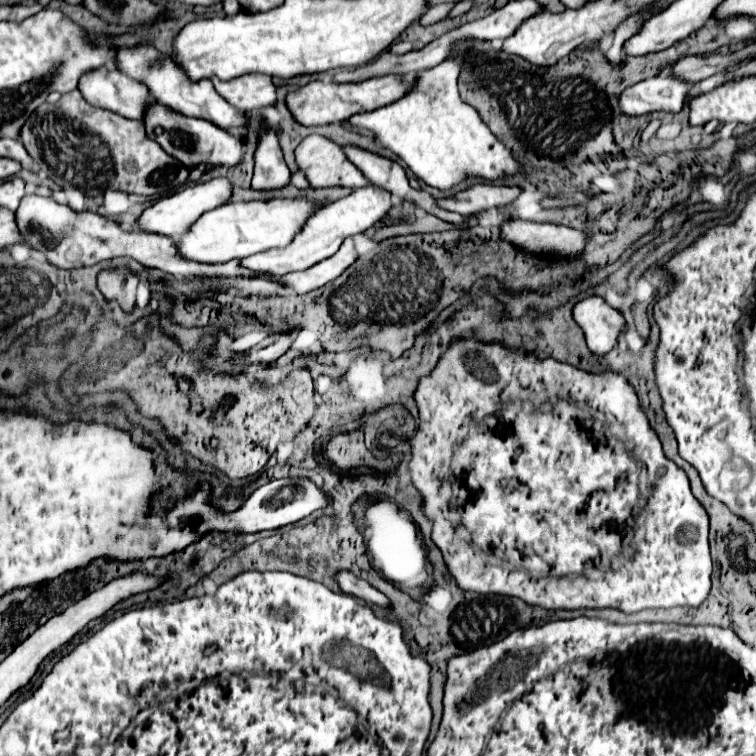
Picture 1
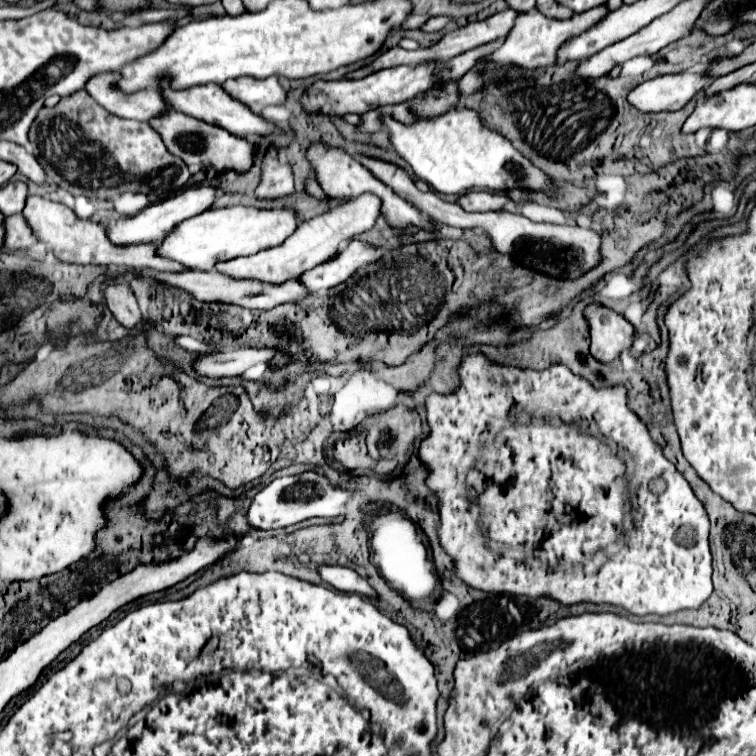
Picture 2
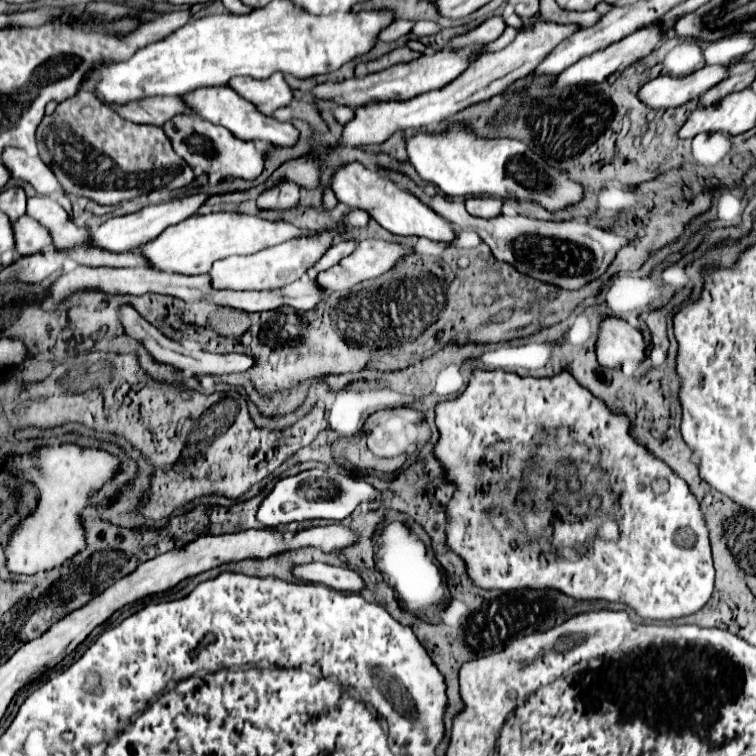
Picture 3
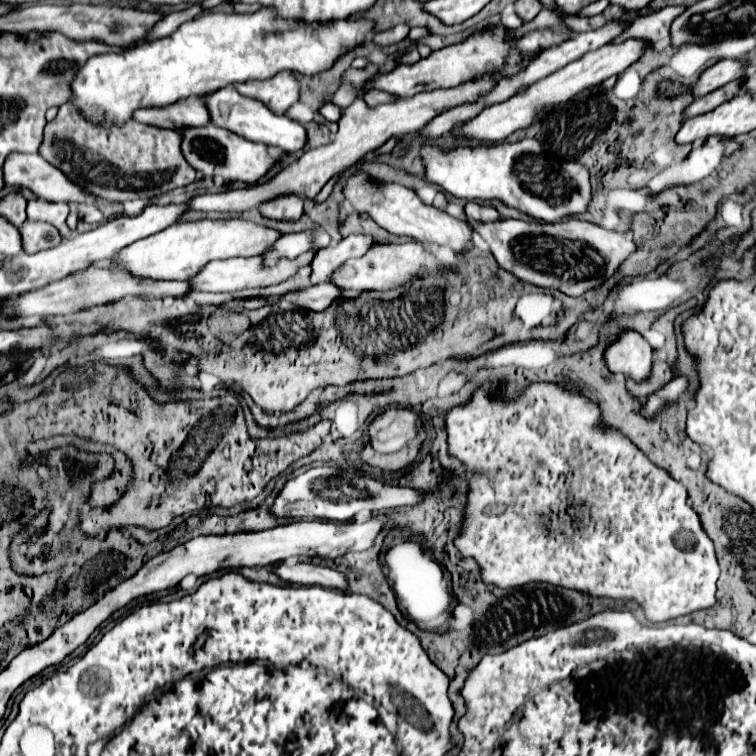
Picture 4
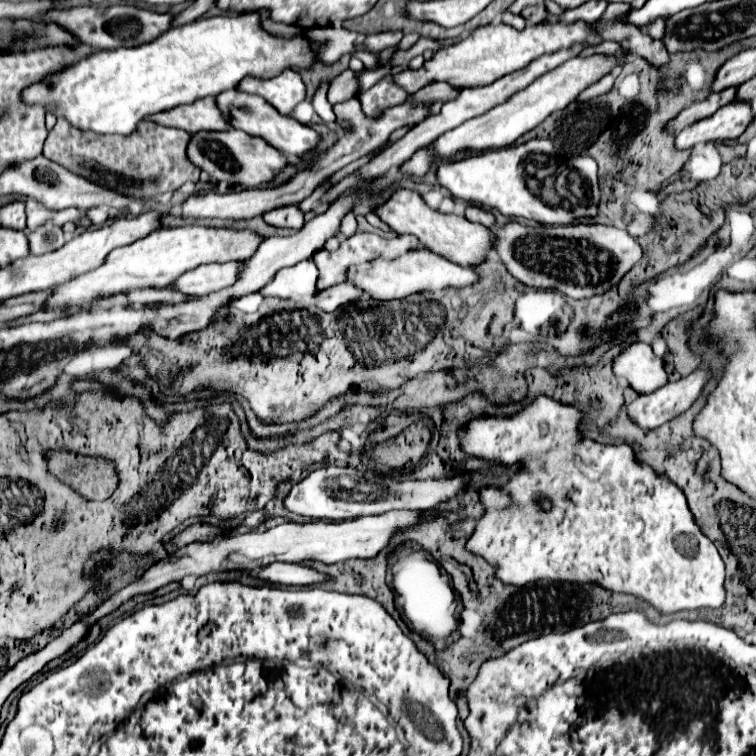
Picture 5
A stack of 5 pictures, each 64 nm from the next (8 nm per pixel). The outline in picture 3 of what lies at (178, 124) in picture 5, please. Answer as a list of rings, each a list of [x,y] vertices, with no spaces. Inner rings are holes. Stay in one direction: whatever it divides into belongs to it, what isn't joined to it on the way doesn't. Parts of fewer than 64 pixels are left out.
[[[158,96],[156,100],[132,100],[132,104],[124,104],[124,108],[112,108],[122,118],[140,124],[164,126],[174,114],[188,112],[188,106],[180,100],[180,96]]]

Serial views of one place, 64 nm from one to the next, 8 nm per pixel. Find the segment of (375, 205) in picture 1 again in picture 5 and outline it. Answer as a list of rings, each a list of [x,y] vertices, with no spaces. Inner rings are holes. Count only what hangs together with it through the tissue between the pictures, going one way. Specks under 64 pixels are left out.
[[[224,262],[224,264],[202,264],[196,270],[190,270],[180,276],[172,286],[184,294],[206,296],[208,292],[218,292],[232,286],[238,280],[242,262]]]

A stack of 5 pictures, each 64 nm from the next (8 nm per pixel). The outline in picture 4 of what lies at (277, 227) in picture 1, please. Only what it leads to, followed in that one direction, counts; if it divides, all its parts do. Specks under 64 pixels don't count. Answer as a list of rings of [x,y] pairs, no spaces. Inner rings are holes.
[[[224,218],[224,220],[196,220],[196,222],[176,222],[166,230],[138,240],[124,248],[114,258],[114,268],[122,268],[140,278],[154,280],[190,280],[212,260],[224,260],[234,256],[256,256],[270,248],[282,236],[280,230],[260,226],[244,218]]]

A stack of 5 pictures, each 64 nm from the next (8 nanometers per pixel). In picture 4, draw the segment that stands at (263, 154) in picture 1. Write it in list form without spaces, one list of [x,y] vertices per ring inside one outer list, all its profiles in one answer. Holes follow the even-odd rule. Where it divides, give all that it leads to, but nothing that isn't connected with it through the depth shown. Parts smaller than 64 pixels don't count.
[[[280,194],[260,204],[260,214],[274,220],[298,220],[302,216],[302,198],[296,194]]]

